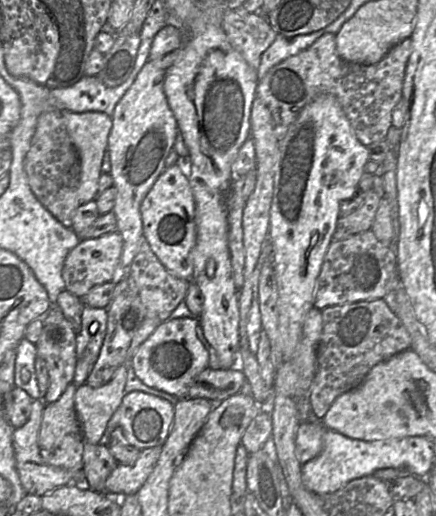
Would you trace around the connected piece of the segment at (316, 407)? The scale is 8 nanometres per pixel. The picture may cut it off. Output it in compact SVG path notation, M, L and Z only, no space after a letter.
M383 299L326 307L322 310L322 320L316 373L309 391L312 413L319 420L340 395L357 387L376 364L412 345L406 327Z

